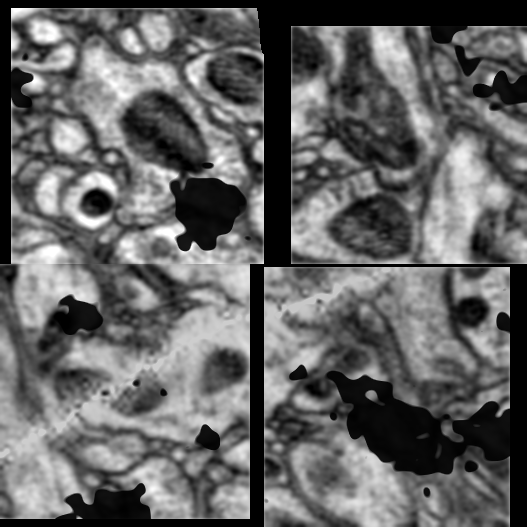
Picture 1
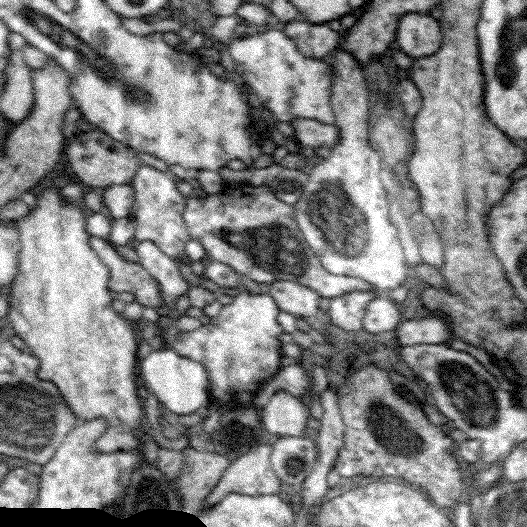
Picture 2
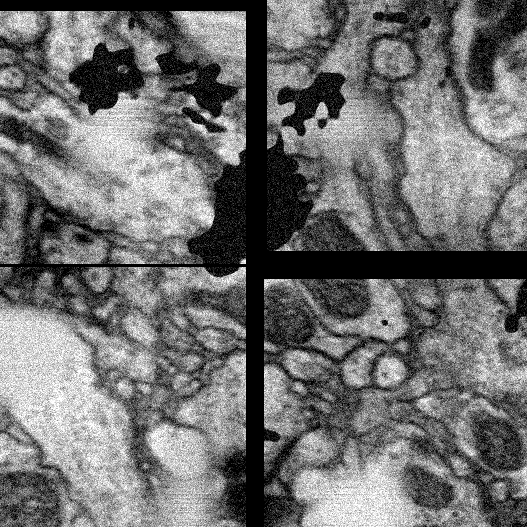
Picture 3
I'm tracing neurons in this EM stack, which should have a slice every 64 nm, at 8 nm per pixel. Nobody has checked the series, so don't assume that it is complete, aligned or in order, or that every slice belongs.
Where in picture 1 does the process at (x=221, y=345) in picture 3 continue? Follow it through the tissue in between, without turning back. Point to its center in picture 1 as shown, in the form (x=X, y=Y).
(x=498, y=46)

